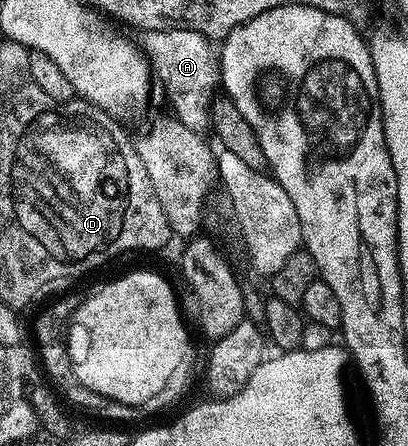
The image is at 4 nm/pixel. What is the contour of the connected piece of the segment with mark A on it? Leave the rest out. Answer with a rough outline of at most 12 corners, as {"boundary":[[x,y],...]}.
{"boundary":[[144,32],[153,79],[188,130],[205,133],[220,84],[211,41]]}

